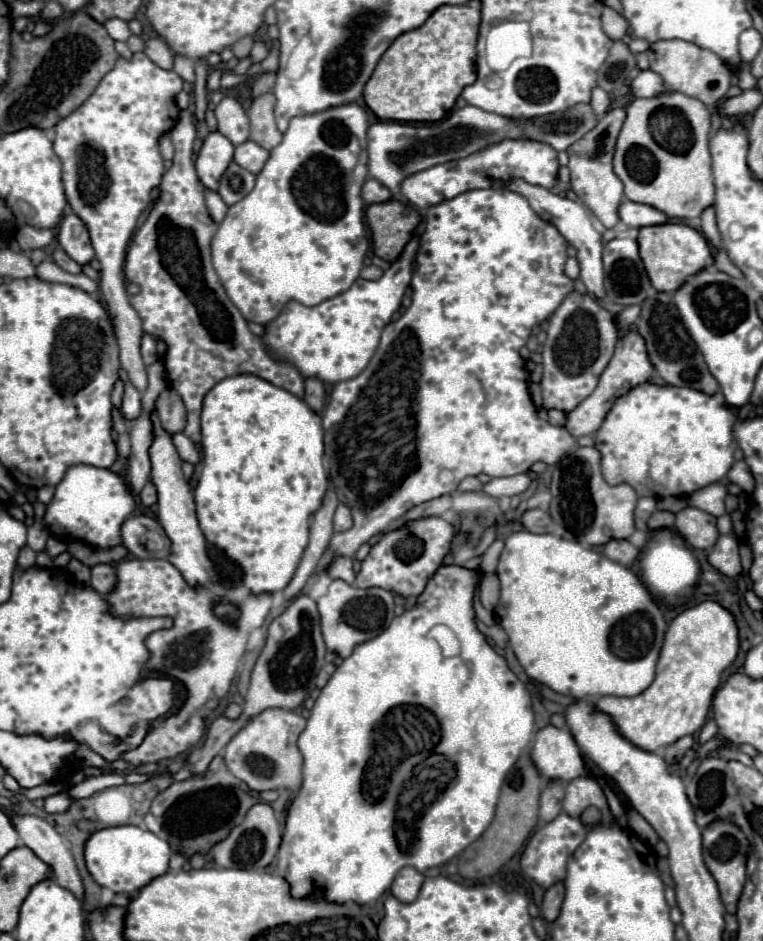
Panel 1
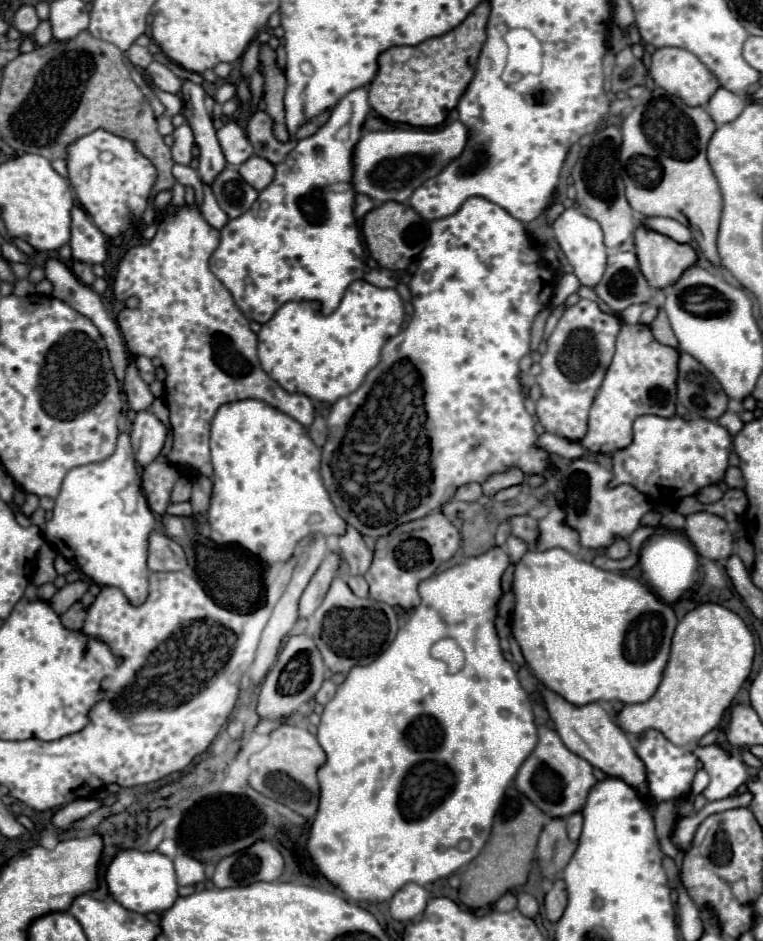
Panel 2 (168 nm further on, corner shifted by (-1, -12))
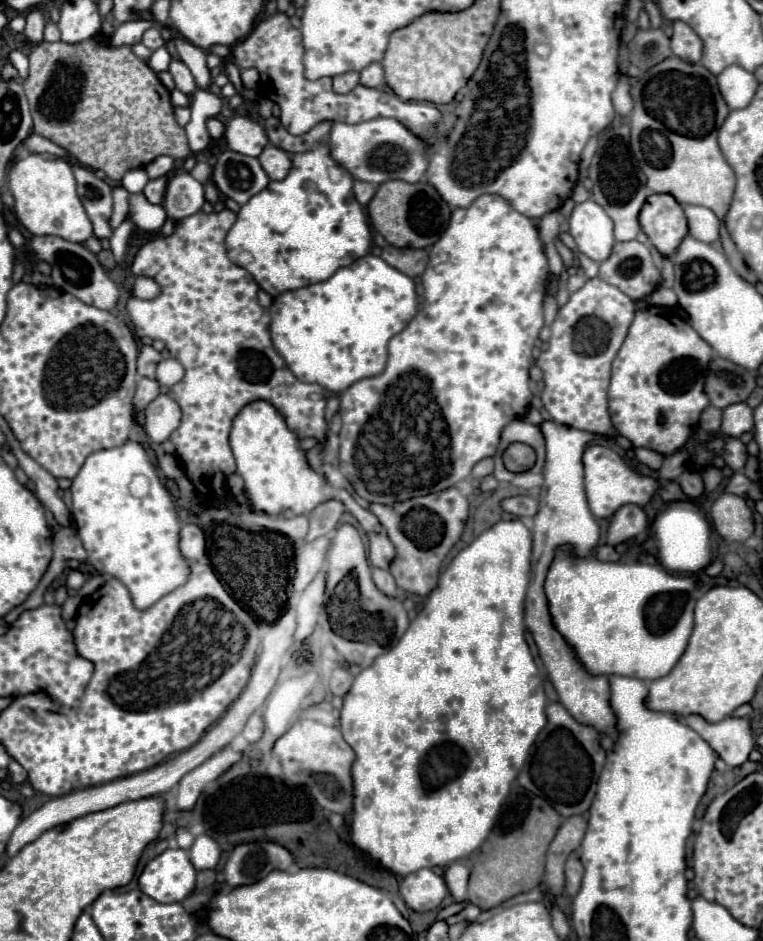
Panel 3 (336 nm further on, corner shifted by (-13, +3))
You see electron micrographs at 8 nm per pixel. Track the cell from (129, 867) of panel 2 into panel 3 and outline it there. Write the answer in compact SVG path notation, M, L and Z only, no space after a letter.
M165 849L139 875L139 889L159 903L177 903L195 887L195 867L185 849Z

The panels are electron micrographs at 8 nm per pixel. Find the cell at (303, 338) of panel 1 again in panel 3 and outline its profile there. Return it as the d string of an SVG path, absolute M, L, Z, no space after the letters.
M365 255L361 259L357 259L353 265L349 267L341 267L333 277L329 277L327 281L321 281L321 283L313 283L313 285L307 285L307 287L301 287L301 289L295 289L295 291L287 291L287 293L281 293L279 297L273 299L273 305L269 307L269 313L271 313L271 341L273 341L273 347L279 351L279 355L285 359L287 367L295 373L295 377L299 377L299 381L305 381L305 383L317 383L333 393L341 393L343 389L351 387L355 381L361 381L361 379L367 379L367 377L375 377L379 375L383 369L385 369L385 361L387 361L387 343L389 339L403 331L407 327L407 323L415 317L417 313L417 293L415 293L415 283L411 277L407 277L405 273L399 273L397 269L393 269L391 265L387 265L381 257L375 257L375 255Z

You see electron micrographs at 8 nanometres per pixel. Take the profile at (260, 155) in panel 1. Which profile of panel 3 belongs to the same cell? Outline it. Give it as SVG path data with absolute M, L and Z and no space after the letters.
M267 145L257 159L259 159L261 167L265 169L265 173L269 175L269 179L273 179L273 181L281 181L287 175L287 171L291 169L289 155L275 145Z

